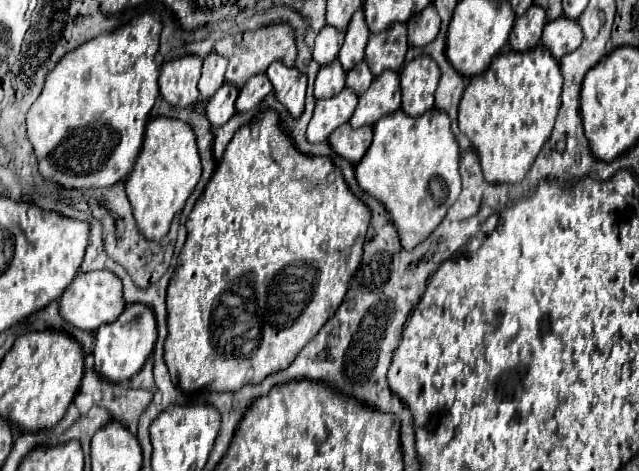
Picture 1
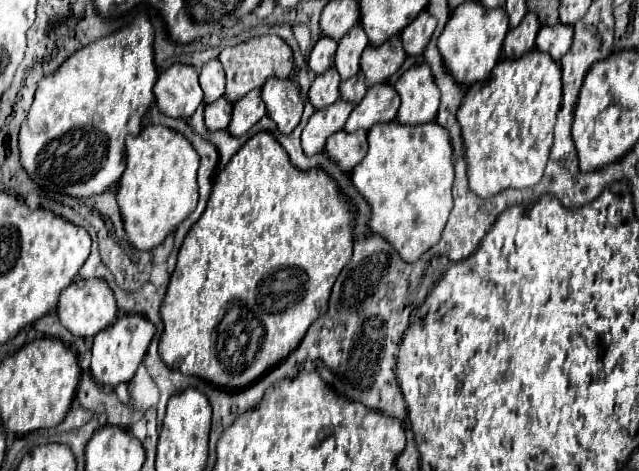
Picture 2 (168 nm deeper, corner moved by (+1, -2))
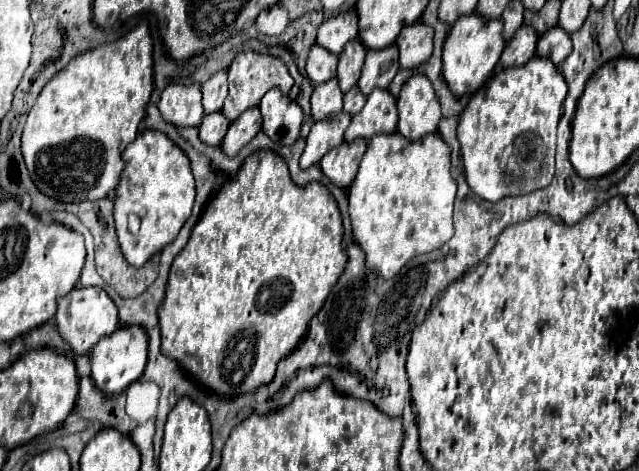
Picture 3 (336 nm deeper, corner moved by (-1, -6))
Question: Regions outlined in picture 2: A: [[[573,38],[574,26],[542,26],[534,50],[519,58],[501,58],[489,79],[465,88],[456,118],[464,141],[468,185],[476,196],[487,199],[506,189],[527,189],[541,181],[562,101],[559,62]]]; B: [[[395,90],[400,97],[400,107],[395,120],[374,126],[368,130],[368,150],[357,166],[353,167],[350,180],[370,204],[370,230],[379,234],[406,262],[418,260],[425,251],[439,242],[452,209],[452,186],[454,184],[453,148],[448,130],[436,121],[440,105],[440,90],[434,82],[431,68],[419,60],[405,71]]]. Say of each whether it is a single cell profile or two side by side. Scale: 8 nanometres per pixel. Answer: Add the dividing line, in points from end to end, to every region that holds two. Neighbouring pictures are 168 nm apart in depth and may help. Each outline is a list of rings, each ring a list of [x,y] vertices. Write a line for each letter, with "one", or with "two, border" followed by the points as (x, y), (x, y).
A: two, border (536, 48), (545, 51), (558, 64)
B: two, border (395, 119), (401, 123), (411, 125), (435, 119)

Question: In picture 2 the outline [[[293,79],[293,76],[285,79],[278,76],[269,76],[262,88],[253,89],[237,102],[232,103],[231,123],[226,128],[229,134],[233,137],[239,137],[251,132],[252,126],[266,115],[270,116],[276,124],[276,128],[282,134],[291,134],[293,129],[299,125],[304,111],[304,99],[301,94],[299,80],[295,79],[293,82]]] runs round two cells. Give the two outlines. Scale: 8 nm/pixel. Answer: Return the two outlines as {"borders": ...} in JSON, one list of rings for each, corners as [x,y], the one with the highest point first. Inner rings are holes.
{"borders":[[[[269,76],[261,89],[261,99],[266,105],[267,115],[282,134],[291,134],[301,120],[304,99],[299,80],[293,76],[285,79]]],[[[260,88],[251,90],[237,102],[232,103],[232,106],[231,123],[226,129],[233,137],[251,132],[252,126],[267,115]]]]}

